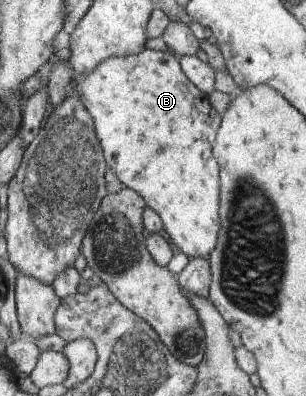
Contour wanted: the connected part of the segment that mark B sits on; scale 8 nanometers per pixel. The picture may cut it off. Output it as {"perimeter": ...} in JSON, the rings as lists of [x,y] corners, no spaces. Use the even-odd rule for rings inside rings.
{"perimeter":[[[144,49],[141,53],[128,56],[113,56],[108,60],[101,62],[91,73],[78,81],[78,95],[83,105],[89,110],[94,119],[96,132],[101,138],[102,152],[105,154],[106,162],[109,169],[126,185],[127,188],[134,189],[140,193],[147,202],[147,207],[152,207],[163,220],[165,235],[171,241],[176,251],[181,251],[189,259],[192,258],[209,258],[210,253],[215,249],[217,240],[219,239],[219,230],[221,225],[221,200],[220,200],[220,162],[214,153],[214,143],[217,139],[219,125],[222,122],[222,115],[213,110],[209,96],[202,92],[189,79],[185,70],[180,64],[180,58],[169,52]],[[211,113],[215,113],[215,119],[207,119],[211,117]]]}

